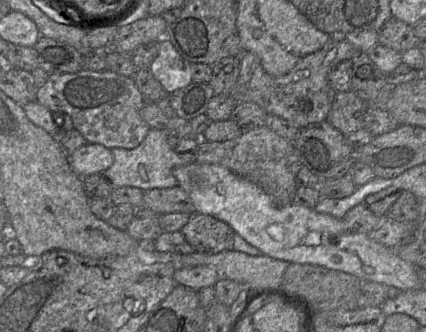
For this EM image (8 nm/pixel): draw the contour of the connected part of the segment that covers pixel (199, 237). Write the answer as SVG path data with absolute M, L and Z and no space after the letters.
M191 213L189 221L180 232L196 252L218 254L233 250L234 230L210 215Z

